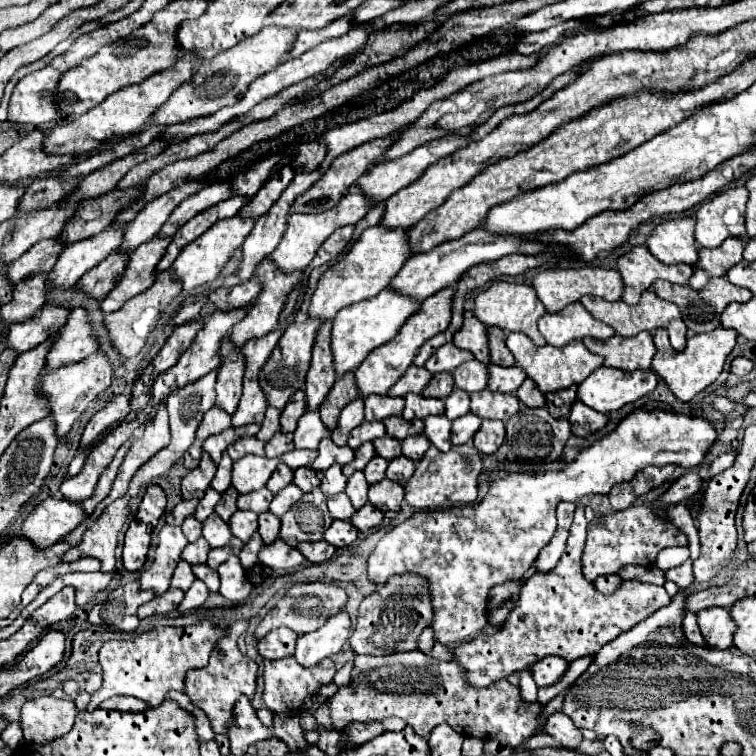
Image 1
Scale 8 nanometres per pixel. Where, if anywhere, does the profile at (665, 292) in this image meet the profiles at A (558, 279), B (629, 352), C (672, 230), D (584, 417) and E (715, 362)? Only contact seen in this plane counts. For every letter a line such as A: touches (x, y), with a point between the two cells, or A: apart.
A: apart
B: apart
C: apart
D: apart
E: touches (705, 331)

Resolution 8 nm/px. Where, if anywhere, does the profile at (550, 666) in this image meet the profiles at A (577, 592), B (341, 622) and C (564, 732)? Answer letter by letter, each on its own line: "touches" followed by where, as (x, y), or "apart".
A: touches (550, 655)
B: apart
C: apart

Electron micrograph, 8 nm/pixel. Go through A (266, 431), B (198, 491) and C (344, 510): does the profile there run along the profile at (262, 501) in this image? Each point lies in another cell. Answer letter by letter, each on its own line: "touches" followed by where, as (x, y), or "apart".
A: apart
B: apart
C: apart

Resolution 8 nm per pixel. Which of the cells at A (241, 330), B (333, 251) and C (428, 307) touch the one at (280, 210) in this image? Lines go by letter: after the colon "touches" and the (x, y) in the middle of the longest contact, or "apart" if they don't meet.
A: touches (257, 266)
B: apart
C: apart

